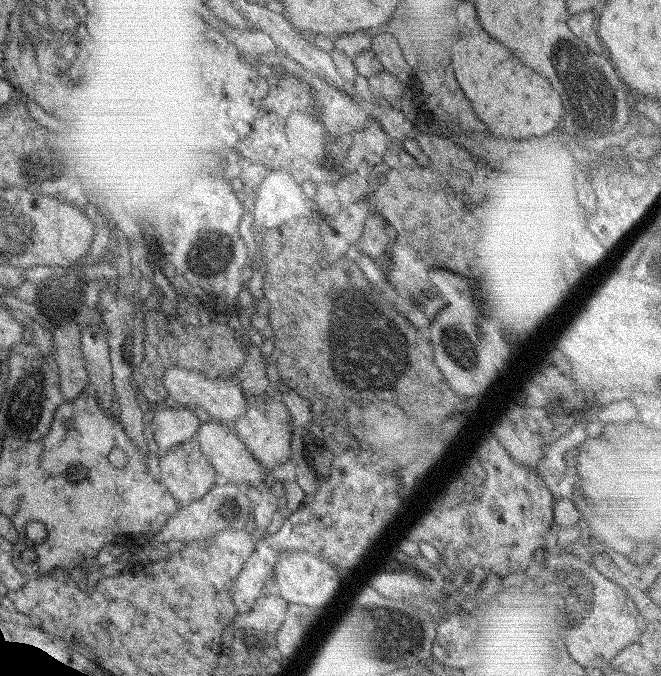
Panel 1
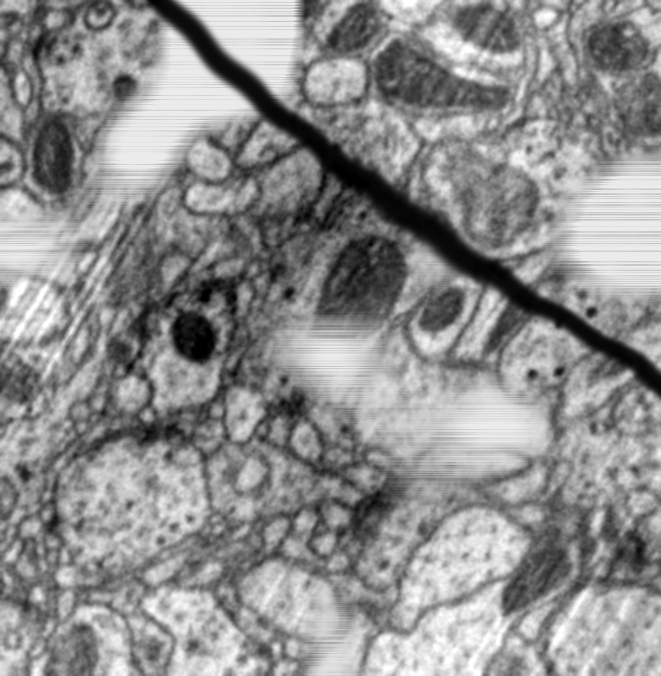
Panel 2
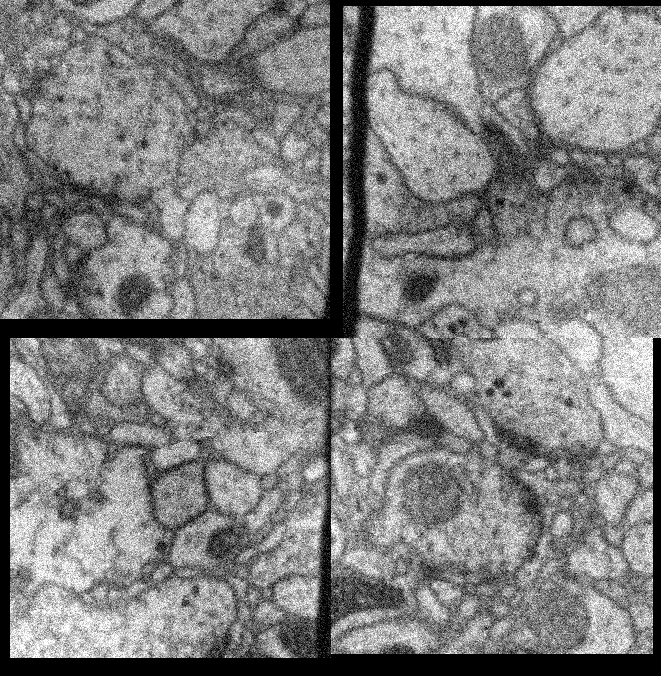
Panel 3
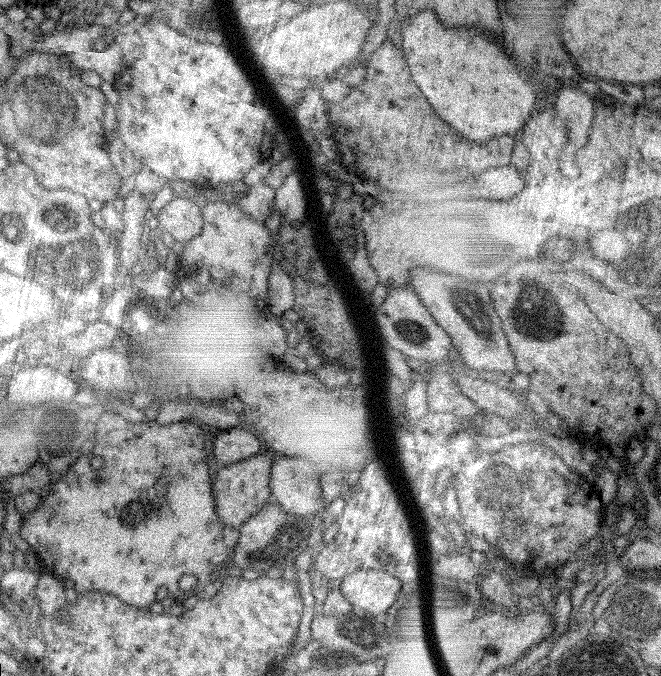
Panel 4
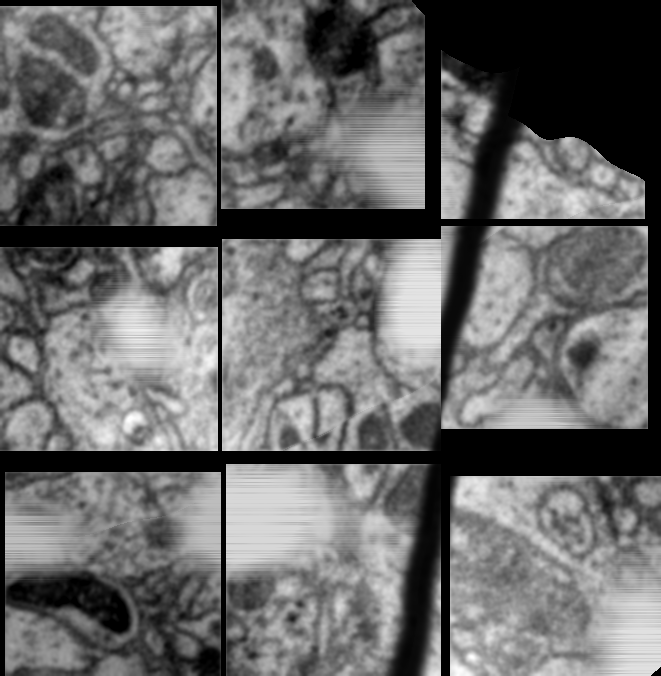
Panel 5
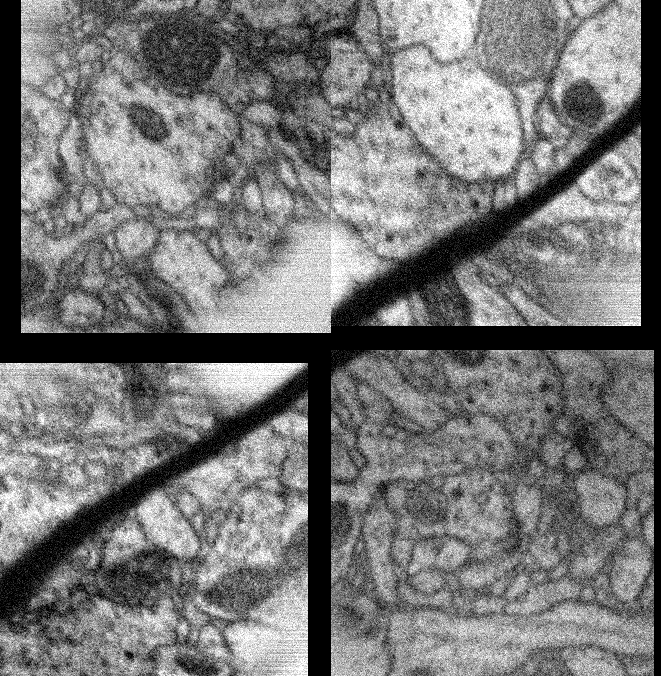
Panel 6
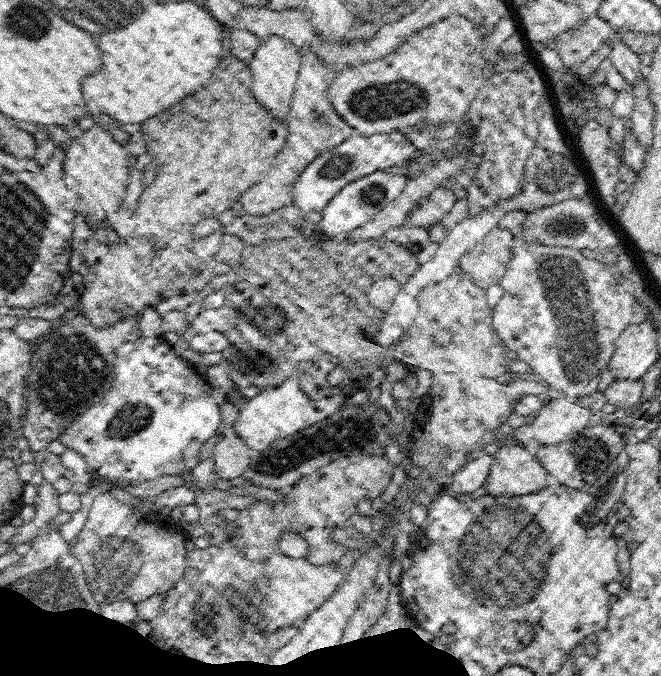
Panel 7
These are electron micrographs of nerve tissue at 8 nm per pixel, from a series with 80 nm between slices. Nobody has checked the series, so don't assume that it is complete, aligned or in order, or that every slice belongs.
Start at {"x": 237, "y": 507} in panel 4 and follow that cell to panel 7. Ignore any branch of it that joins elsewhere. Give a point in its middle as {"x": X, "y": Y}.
{"x": 513, "y": 470}

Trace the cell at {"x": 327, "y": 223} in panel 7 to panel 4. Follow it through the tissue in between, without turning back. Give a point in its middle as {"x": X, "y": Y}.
{"x": 405, "y": 322}

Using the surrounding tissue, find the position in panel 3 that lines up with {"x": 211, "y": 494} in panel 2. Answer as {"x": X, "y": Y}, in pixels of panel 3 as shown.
{"x": 188, "y": 150}

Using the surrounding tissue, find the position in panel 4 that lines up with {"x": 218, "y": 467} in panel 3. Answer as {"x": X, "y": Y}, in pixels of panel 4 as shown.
{"x": 277, "y": 463}

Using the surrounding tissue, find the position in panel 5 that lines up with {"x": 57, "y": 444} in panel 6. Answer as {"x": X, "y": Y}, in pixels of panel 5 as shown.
{"x": 18, "y": 252}

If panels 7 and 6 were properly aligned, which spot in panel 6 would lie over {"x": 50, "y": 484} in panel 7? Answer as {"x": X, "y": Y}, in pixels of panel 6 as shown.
{"x": 70, "y": 56}

